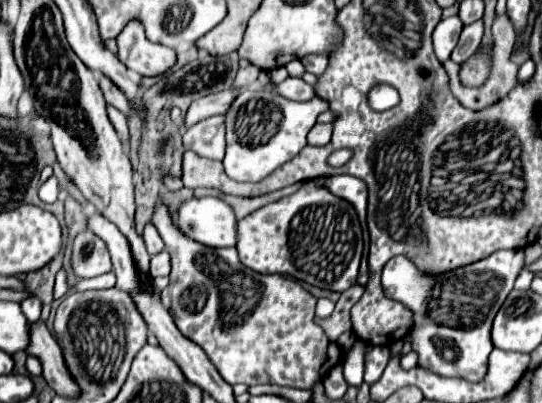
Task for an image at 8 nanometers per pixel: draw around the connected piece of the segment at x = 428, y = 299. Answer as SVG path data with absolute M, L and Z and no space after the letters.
M499 250L467 268L447 272L447 276L423 276L405 256L393 256L381 276L387 298L405 302L413 310L413 350L419 354L419 366L441 376L459 376L469 382L481 382L487 374L487 358L493 350L491 322L513 290L513 282L525 266L525 252Z

